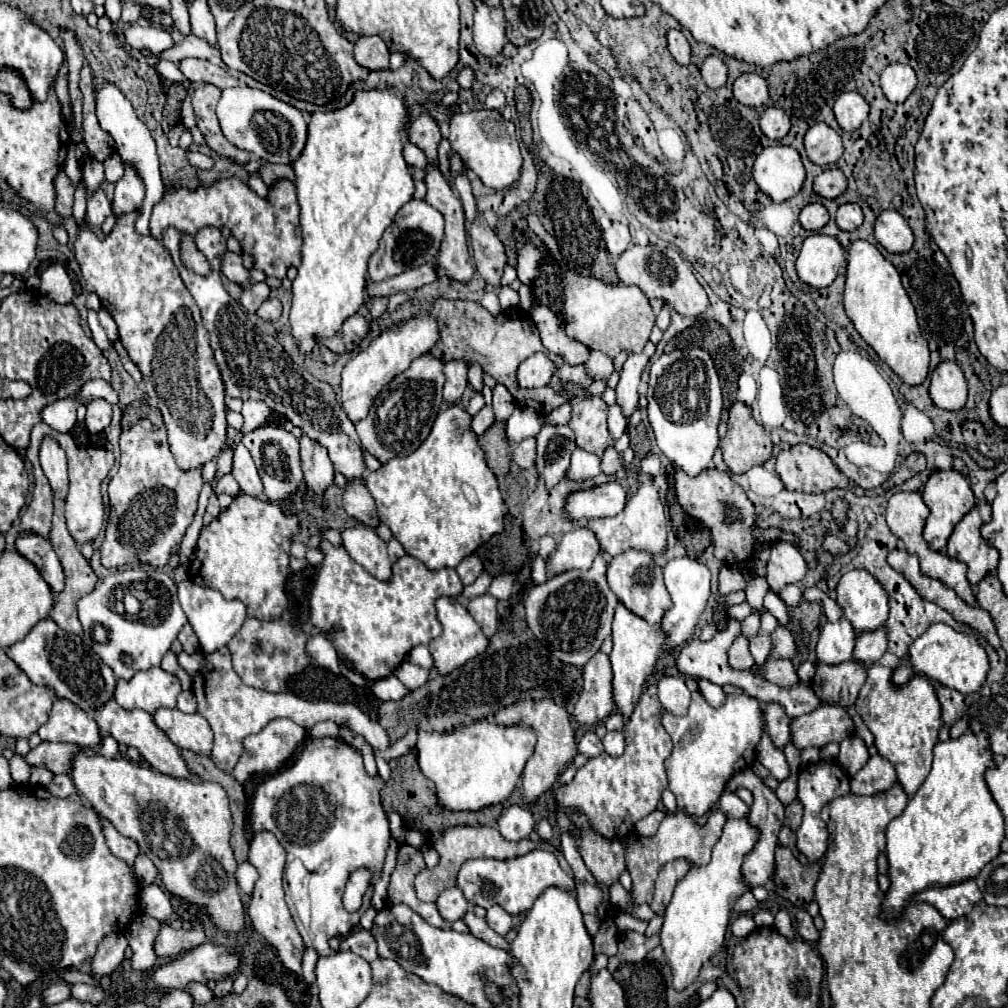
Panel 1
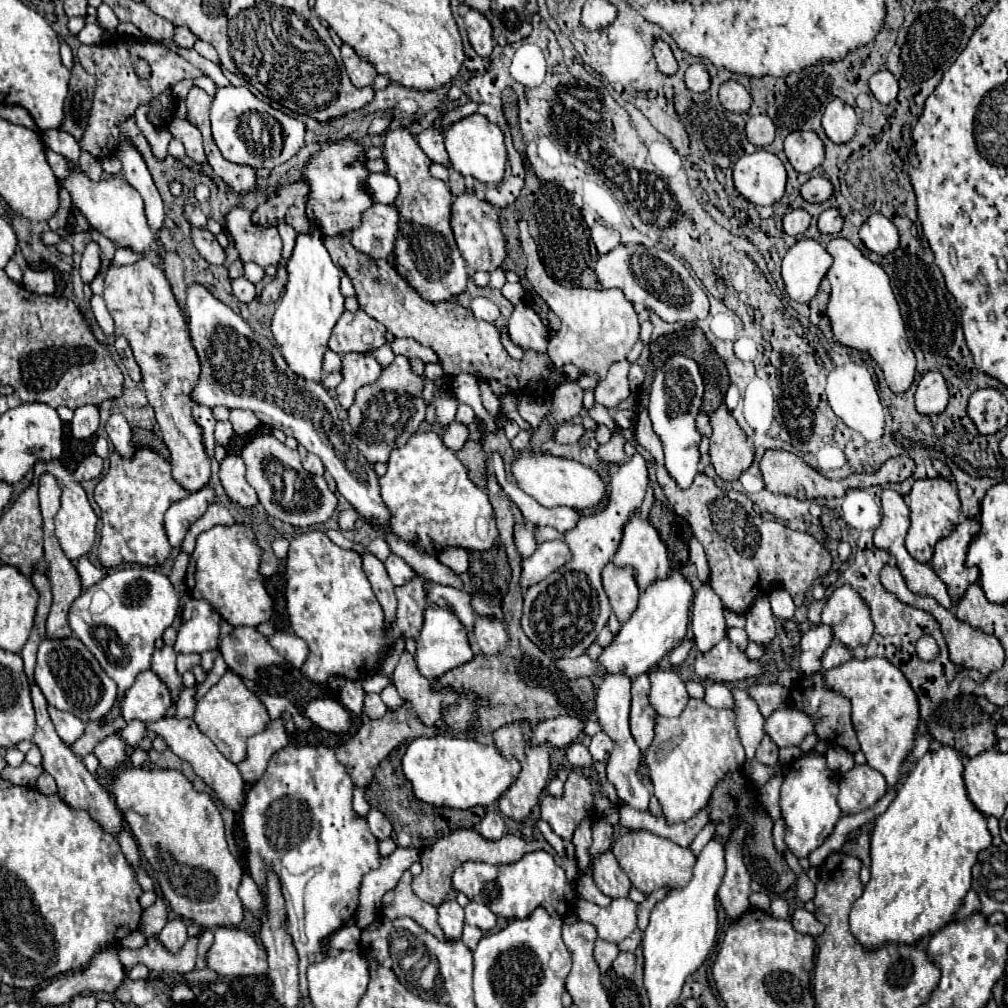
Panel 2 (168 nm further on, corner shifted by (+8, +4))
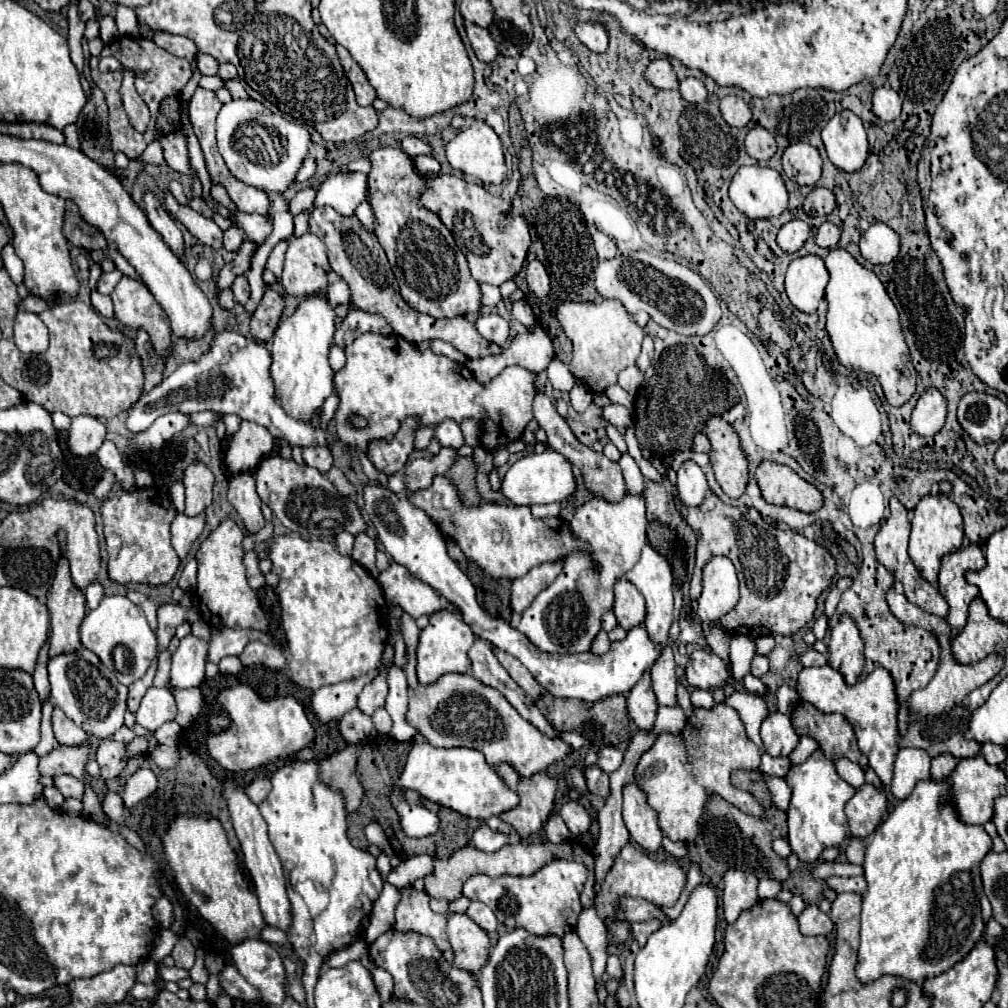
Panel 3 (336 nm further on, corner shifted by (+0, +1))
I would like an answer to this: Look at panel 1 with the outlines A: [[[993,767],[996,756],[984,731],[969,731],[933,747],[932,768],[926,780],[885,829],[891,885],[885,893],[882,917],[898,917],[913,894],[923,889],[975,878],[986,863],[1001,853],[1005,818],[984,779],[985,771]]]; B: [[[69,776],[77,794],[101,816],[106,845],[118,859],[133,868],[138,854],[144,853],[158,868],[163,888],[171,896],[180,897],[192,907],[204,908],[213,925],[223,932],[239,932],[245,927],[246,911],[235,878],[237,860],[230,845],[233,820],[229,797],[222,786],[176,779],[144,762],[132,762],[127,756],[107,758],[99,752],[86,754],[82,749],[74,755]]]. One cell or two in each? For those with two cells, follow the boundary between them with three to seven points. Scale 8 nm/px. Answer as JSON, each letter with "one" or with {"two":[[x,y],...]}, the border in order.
{"A":"one","B":{"two":[[101,818],[105,818],[122,835],[131,838],[141,852]]}}

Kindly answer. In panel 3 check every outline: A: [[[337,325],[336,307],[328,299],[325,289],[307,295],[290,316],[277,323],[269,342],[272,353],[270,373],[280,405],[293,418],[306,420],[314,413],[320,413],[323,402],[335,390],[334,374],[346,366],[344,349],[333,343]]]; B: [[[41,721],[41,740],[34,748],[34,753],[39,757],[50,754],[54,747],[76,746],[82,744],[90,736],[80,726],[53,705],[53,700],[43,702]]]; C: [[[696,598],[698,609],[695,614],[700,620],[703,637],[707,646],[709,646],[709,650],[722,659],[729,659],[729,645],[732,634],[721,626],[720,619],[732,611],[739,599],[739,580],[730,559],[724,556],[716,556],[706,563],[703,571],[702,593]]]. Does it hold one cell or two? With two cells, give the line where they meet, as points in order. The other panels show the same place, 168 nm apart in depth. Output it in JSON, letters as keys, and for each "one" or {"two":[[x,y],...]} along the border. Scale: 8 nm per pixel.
{"A":{"two":[[333,343],[328,352],[328,362],[335,372]]},"B":{"two":[[55,707],[51,712],[50,722],[53,736],[58,744]]},"C":"one"}

